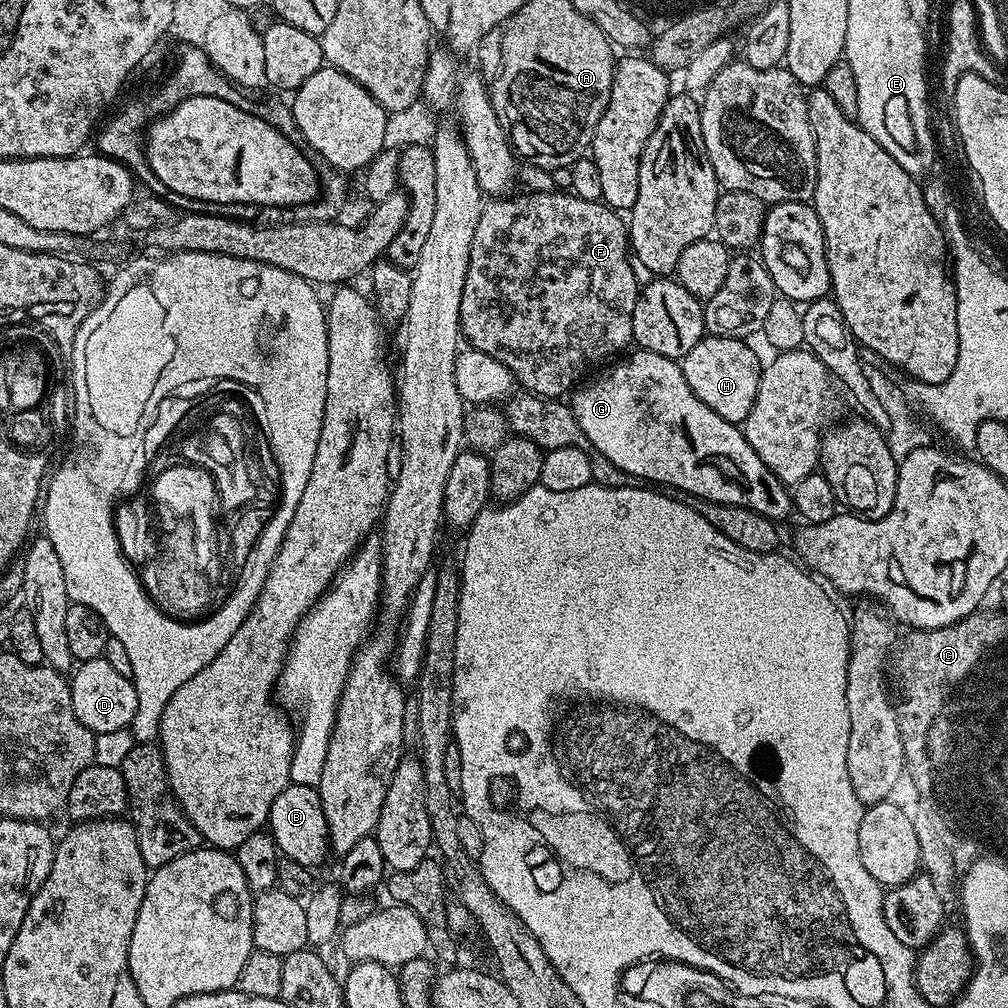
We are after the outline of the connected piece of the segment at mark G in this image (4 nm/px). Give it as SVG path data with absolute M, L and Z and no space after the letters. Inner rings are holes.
M636 350L633 353L633 356L620 358L625 360L617 359L617 364L609 372L602 373L589 384L581 383L571 393L572 413L582 426L582 434L586 434L589 445L593 449L596 447L595 451L599 455L610 458L610 462L614 462L614 466L618 466L625 477L637 476L640 479L637 481L652 486L672 488L668 490L684 492L687 496L697 496L710 502L742 506L777 522L783 522L788 515L791 517L794 509L789 485L783 484L769 470L766 462L754 454L754 446L746 442L743 431L737 425L714 414L706 402L696 397L679 363L653 352Z

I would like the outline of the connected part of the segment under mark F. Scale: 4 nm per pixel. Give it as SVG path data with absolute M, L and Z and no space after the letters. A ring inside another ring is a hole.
M553 190L550 192L524 192L522 196L503 196L489 199L478 220L478 230L474 230L474 242L470 250L470 262L466 270L466 286L462 290L460 303L460 330L463 339L479 352L490 354L490 358L498 358L502 366L512 371L513 377L525 384L529 393L545 398L560 398L581 379L580 375L591 364L604 360L607 356L615 357L623 353L627 344L633 343L632 319L634 306L640 297L641 285L636 284L636 272L633 257L630 255L630 237L628 224L619 217L615 209L601 201L584 200L572 192Z

